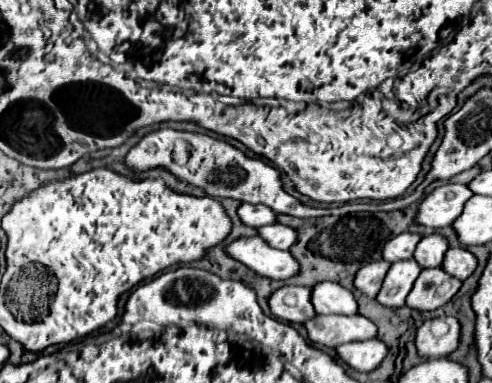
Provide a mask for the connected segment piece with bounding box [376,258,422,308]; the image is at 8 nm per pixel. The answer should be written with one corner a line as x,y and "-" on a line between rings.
414,258
394,262
390,266
386,278
384,278
384,286
378,292
376,300
380,304
392,306
392,308
404,306
404,300
406,300
408,292
412,290
412,286
414,286
420,272
422,272
422,268

